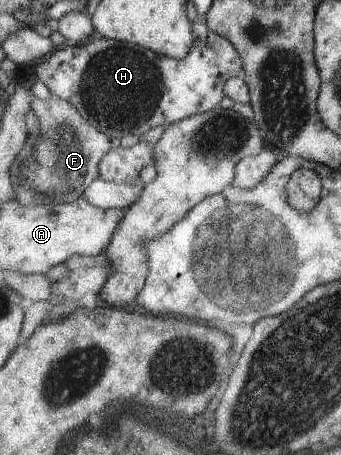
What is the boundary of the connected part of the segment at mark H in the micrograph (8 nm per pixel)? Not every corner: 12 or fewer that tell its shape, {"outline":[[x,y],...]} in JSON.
{"outline":[[204,17],[183,60],[96,35],[35,67],[111,139],[212,111],[244,62]]}

